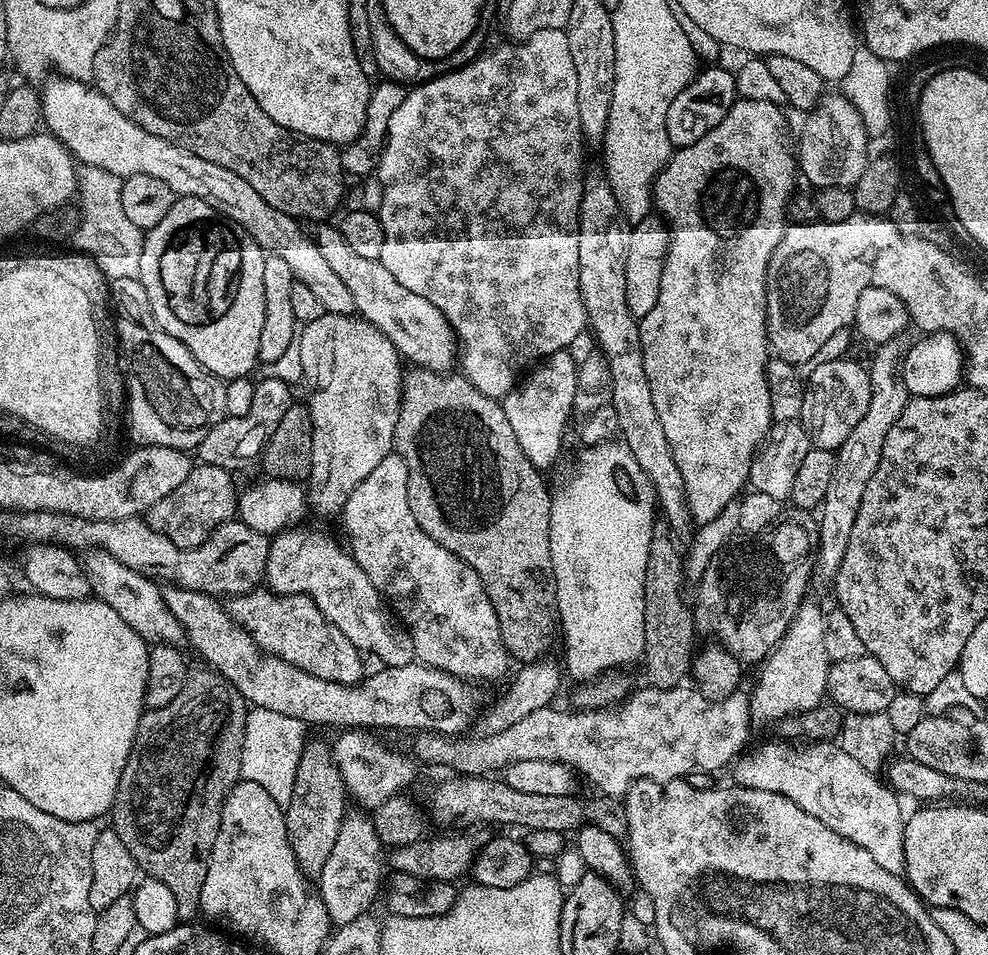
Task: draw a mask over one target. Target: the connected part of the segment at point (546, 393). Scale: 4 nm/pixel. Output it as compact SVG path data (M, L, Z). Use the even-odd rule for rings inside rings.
M565 350L547 357L539 366L533 367L502 401L510 430L514 430L518 446L522 446L522 454L526 454L532 465L541 470L547 470L560 456L564 431L568 428L568 419L576 404L576 392L580 388L576 377L578 360L570 353Z

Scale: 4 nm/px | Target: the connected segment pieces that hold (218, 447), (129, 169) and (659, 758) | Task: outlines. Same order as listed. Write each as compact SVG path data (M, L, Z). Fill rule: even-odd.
M272 376L269 380L259 381L254 390L254 402L250 402L250 410L241 416L225 415L224 419L219 420L202 438L198 445L199 463L209 464L210 466L222 466L229 470L237 470L243 464L248 464L259 457L260 452L266 446L270 434L278 430L278 422L282 422L282 414L286 414L288 407L294 402L294 396L288 389L288 384L278 377Z
M59 74L49 75L42 84L42 101L42 120L46 126L48 123L47 131L55 136L81 165L83 165L82 163L89 164L92 170L112 172L115 176L121 178L138 174L150 175L162 180L176 196L196 197L200 201L214 206L228 220L242 226L264 251L285 259L294 271L297 281L310 287L310 290L321 299L325 311L329 315L346 314L349 316L356 312L353 294L347 289L342 278L339 278L338 274L331 269L322 252L318 250L315 239L302 230L303 225L295 217L286 215L280 210L275 210L274 206L266 202L238 174L232 170L227 170L224 166L215 165L214 162L207 162L206 158L199 158L198 155L194 155L176 144L171 144L166 139L158 138L157 135L142 130L136 123L130 122L130 118L126 118L126 114L119 112L110 102L110 98L106 98L91 83L83 80L72 80L68 76Z
M643 686L631 693L623 702L617 703L615 706L605 707L603 710L575 710L576 712L559 712L556 706L549 706L544 709L535 710L532 714L527 714L526 718L519 719L514 726L507 727L506 730L499 731L498 734L490 734L489 736L475 735L474 740L464 740L468 738L456 738L446 736L442 732L421 731L420 736L416 740L416 752L428 764L453 764L455 771L460 774L492 774L497 770L503 770L509 764L514 762L530 762L531 760L545 760L546 762L558 762L559 764L567 764L569 768L575 770L581 777L585 776L590 783L597 789L597 793L623 798L630 790L630 786L639 780L678 780L681 778L689 778L695 772L711 772L719 773L719 768L727 769L741 755L745 749L744 742L748 738L748 724L750 725L750 700L747 695L743 696L743 691L738 690L732 696L727 696L725 700L711 700L706 698L695 687L679 686L672 689L656 689L651 686Z

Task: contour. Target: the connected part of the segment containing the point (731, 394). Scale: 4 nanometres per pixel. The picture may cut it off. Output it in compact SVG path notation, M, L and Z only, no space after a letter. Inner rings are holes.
M737 99L734 107L726 114L726 118L722 118L722 122L714 126L714 130L698 138L698 142L673 151L668 158L668 163L656 176L654 185L654 204L659 215L670 225L670 239L657 302L648 314L639 317L642 354L646 366L646 378L650 378L650 394L654 394L654 410L658 410L658 422L662 422L666 442L670 442L674 462L678 464L678 470L682 474L689 517L700 526L718 517L720 511L726 510L728 505L731 505L745 491L751 474L751 462L755 459L758 449L764 444L774 424L770 390L767 386L770 345L767 328L766 274L771 254L778 246L786 227L784 215L789 215L790 201L797 191L796 176L798 180L797 157L793 149L792 152L788 149L788 144L784 141L784 132L780 129L784 124L784 116L780 113L780 107L779 103L771 100Z

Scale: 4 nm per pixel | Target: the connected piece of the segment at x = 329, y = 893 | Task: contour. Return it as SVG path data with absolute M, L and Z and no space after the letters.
M349 811L345 815L338 830L338 842L334 842L334 850L330 850L330 858L326 858L326 866L322 866L322 874L318 877L318 898L326 906L327 915L336 926L354 922L359 916L365 915L370 909L368 907L375 902L376 895L382 892L382 845L372 825L371 815L356 811Z

